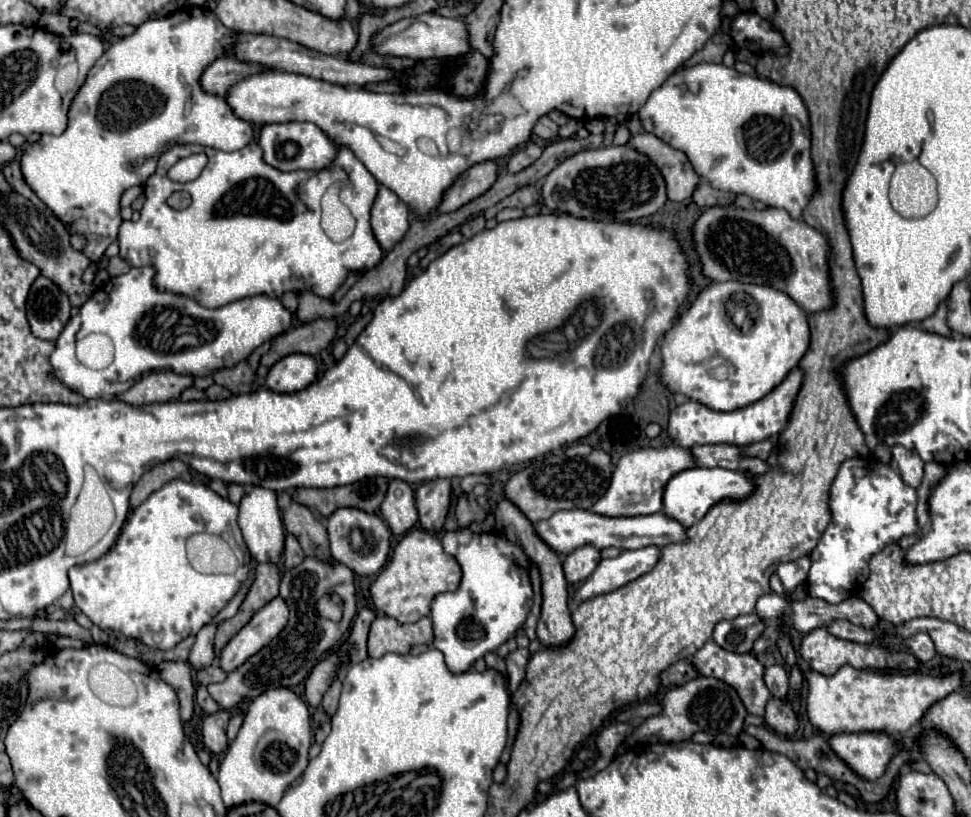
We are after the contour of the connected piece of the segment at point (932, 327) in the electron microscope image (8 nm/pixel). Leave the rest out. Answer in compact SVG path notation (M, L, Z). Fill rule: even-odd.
M941 302L939 308L923 320L923 328L927 332L937 332L939 336L951 336L951 328L947 326L947 304Z

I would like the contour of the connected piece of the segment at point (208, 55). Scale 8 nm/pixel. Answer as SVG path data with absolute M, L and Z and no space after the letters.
M185 6L181 8L181 14L171 14L167 18L157 18L157 20L147 20L143 22L135 34L127 36L127 38L119 38L119 40L113 40L111 46L105 50L105 54L97 60L97 64L89 70L87 74L87 80L83 82L83 86L79 88L79 92L75 94L73 98L73 104L69 108L69 124L67 124L67 130L61 134L61 136L53 136L53 134L43 134L41 140L37 144L29 144L25 148L25 152L21 154L21 170L23 170L23 176L25 176L25 182L31 186L31 190L39 196L39 200L55 214L55 218L61 220L61 224L65 224L67 232L69 234L81 234L87 244L81 252L85 252L85 256L89 256L89 260L99 260L105 252L105 248L115 242L117 238L117 230L121 226L121 206L119 206L119 198L121 194L131 188L131 186L143 186L145 180L155 172L157 168L157 160L159 156L165 152L165 148L169 148L169 144L199 144L199 146L211 146L211 148L217 148L217 150L225 150L225 152L233 152L237 148L243 148L245 144L249 144L253 140L253 128L249 122L243 122L239 120L229 104L225 102L225 98L219 98L219 96L209 96L207 92L201 90L199 86L199 76L201 72L207 68L207 64L211 64L215 58L223 56L225 50L229 48L229 44L233 42L233 32L227 30L219 18L209 10L209 8L195 8L195 6Z

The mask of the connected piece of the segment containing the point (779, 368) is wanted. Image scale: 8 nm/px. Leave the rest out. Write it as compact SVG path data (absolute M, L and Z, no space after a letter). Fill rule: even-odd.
M713 282L711 286L703 288L697 294L697 298L691 302L691 306L679 316L677 324L673 324L673 328L663 336L663 342L661 342L661 374L659 374L659 380L661 380L661 384L669 392L683 394L689 400L701 400L701 404L709 404L709 408L719 410L719 412L731 412L733 408L743 408L743 406L753 404L753 400L761 400L761 396L766 396L777 384L781 384L781 380L789 374L789 370L793 370L799 364L799 360L803 358L803 354L807 352L807 348L809 348L807 314L785 292L779 292L779 290L771 288L771 286L757 286L757 284L743 284L743 282ZM719 364L723 364L723 366L729 368L729 378L725 382L717 382L715 378L709 376L709 370L713 366L719 366Z

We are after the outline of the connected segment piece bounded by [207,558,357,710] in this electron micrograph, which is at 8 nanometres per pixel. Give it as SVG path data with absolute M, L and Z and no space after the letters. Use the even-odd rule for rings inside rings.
M305 558L301 566L297 566L293 570L285 570L285 574L281 578L281 598L289 606L289 622L281 630L281 634L277 638L273 638L257 654L253 654L237 670L229 672L223 682L207 686L211 698L221 708L229 710L229 708L237 706L243 700L253 700L269 688L295 688L297 684L305 682L305 678L309 676L313 666L349 630L351 620L357 612L353 572L343 564L329 566L329 564L325 564L317 558ZM325 594L337 594L343 600L345 608L343 608L343 618L339 622L331 622L331 620L325 620L325 618L319 616L317 602Z

